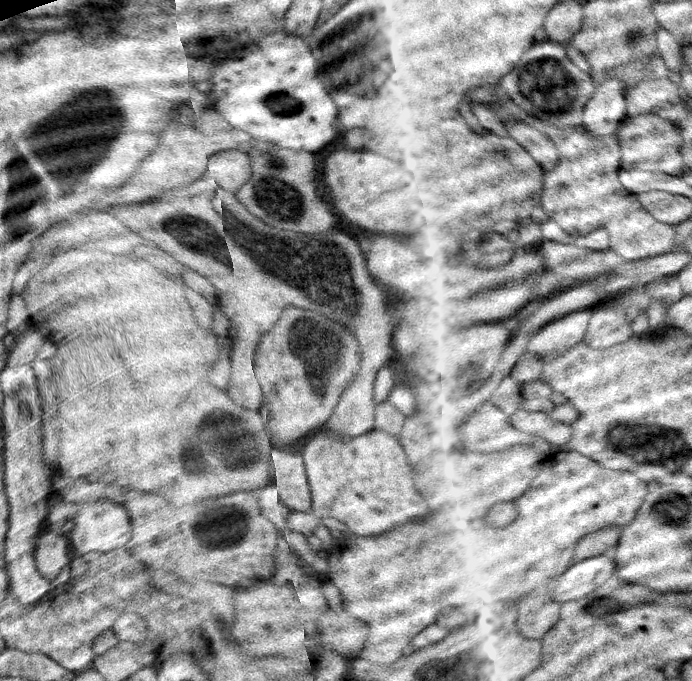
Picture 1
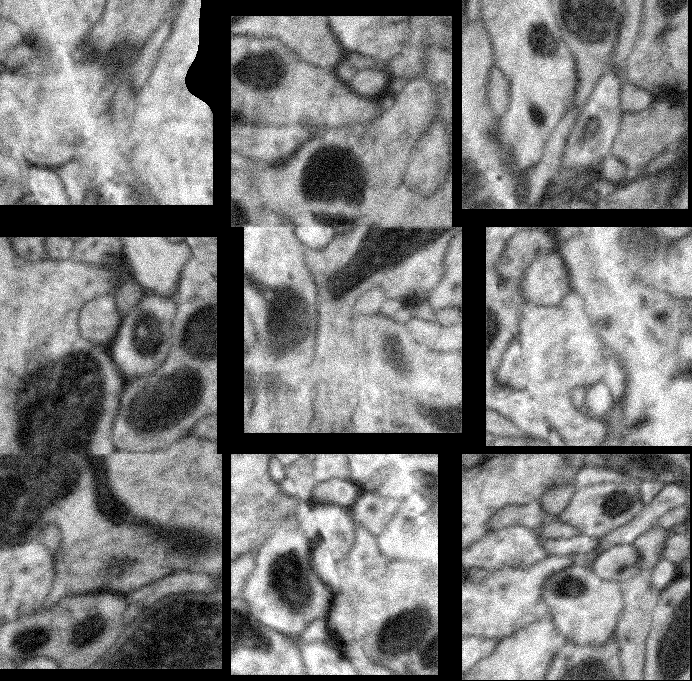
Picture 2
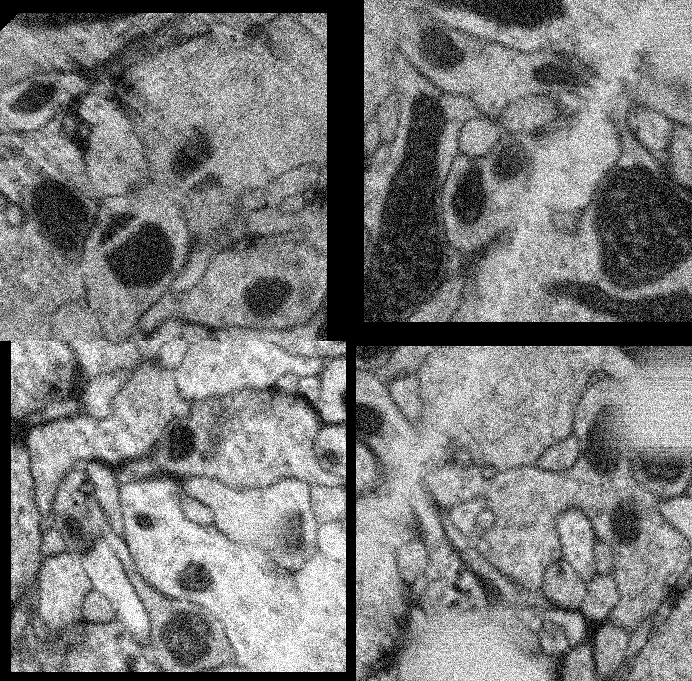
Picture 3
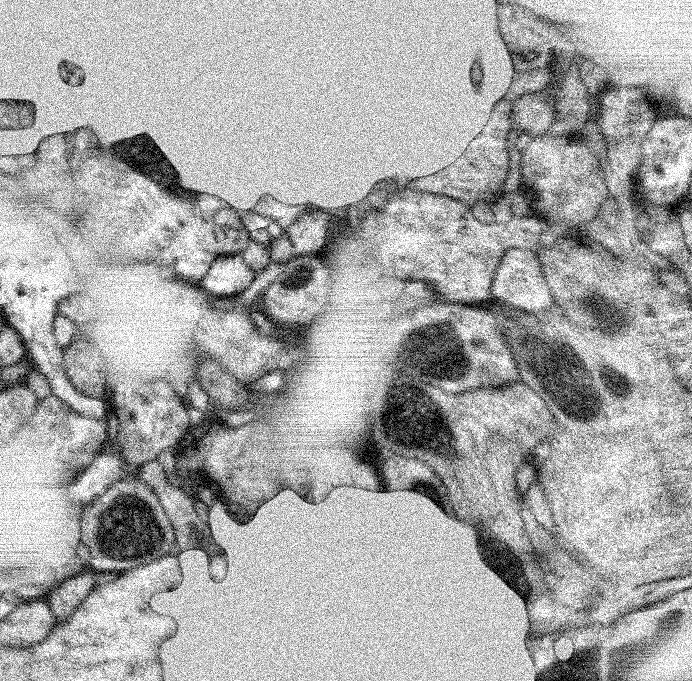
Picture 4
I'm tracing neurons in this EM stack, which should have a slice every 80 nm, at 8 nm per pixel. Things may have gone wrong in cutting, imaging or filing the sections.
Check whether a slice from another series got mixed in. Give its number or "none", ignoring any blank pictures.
none

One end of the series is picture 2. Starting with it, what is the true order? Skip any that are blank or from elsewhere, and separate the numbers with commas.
2, 3, 1, 4

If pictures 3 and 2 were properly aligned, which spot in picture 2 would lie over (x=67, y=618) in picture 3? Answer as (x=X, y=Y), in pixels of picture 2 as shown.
(x=662, y=111)

